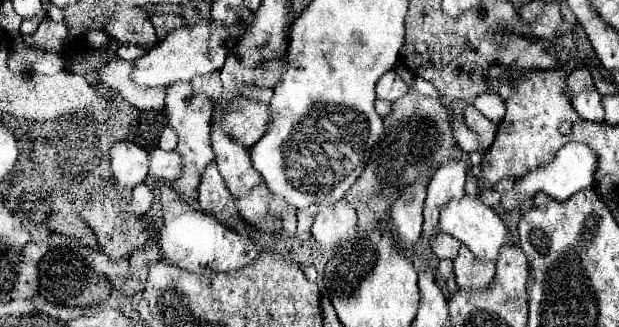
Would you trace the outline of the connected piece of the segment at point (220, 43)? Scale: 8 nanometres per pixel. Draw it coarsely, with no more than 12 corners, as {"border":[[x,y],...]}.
{"border":[[201,21],[171,31],[135,61],[139,85],[221,71],[235,41]]}

